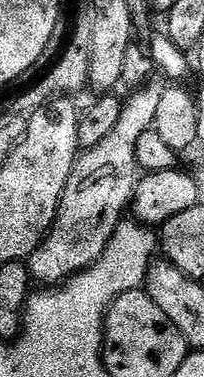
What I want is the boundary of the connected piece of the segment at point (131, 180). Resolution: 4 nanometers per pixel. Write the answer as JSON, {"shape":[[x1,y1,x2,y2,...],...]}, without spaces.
{"shape":[[155,82,134,91,130,99,124,101,122,115,110,135,78,157,60,198,52,228,46,231,39,248,27,259,29,275,36,283,60,285,79,271,93,266,105,252,111,236,132,205,139,181,136,145,144,132,154,129,162,92,163,88]]}

